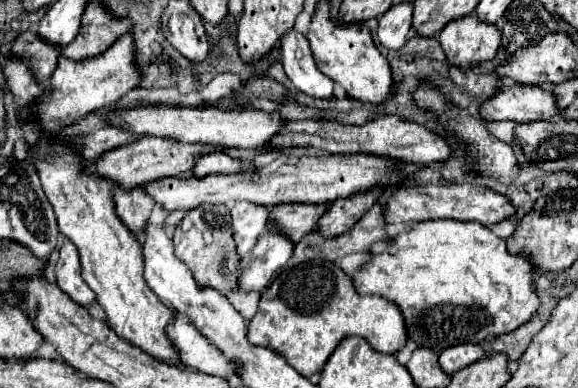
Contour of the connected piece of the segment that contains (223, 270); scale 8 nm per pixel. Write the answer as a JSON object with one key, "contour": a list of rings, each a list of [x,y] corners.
{"contour":[[[200,205],[192,211],[186,211],[184,219],[174,229],[172,241],[176,247],[176,257],[188,265],[194,279],[202,287],[214,287],[226,297],[234,291],[238,279],[238,257],[234,253],[230,209],[226,205]]]}

